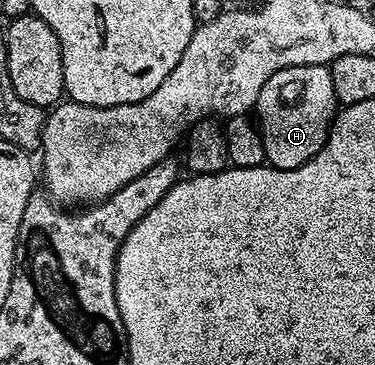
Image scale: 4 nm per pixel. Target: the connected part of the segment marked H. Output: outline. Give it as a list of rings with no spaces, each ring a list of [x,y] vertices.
[[[299,65],[298,67],[279,69],[279,73],[272,75],[267,81],[267,85],[263,85],[255,108],[255,122],[263,137],[265,163],[286,171],[311,161],[315,157],[315,153],[319,153],[319,149],[327,141],[329,127],[338,110],[335,85],[331,85],[331,73],[328,66]]]

